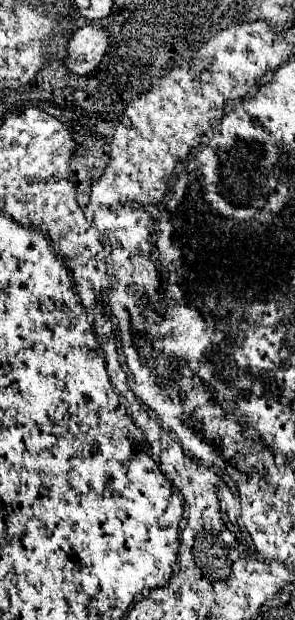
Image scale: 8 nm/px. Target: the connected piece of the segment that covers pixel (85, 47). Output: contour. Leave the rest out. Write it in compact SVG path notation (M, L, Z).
M87 24L85 28L77 30L67 46L67 60L65 66L73 74L89 74L97 68L97 64L103 60L107 46L109 46L109 32L103 26Z

